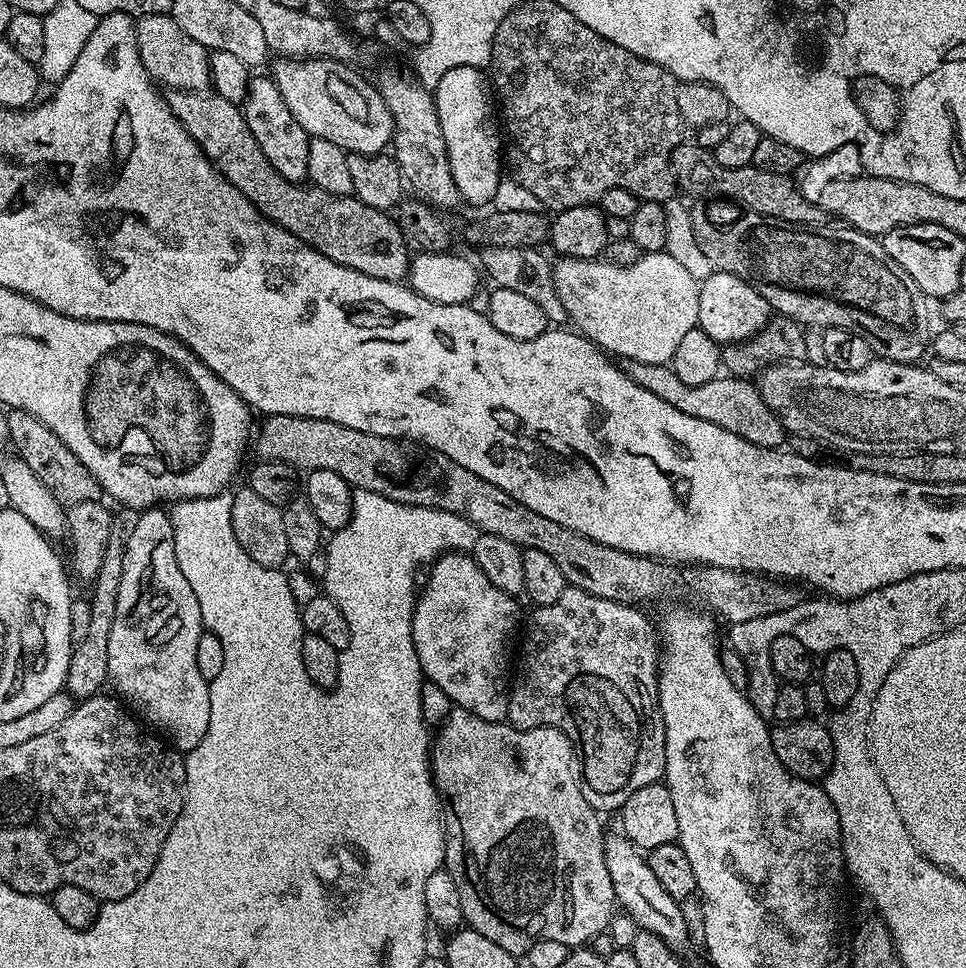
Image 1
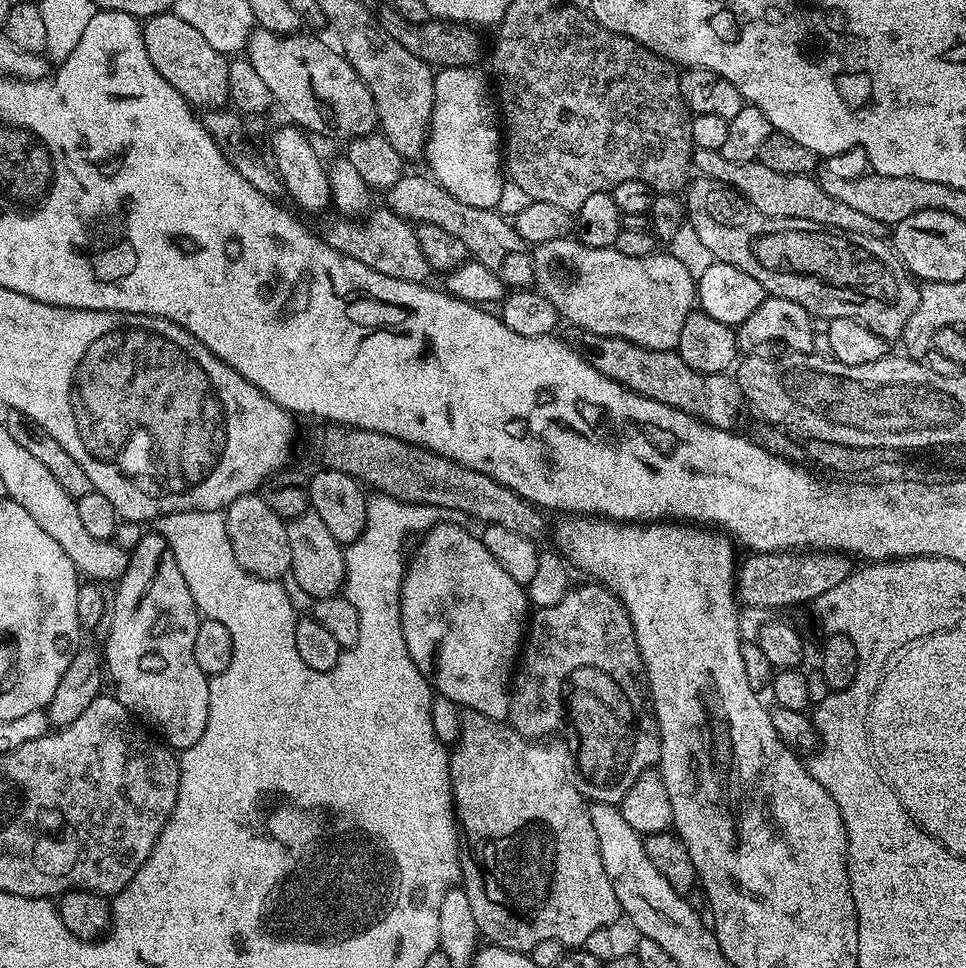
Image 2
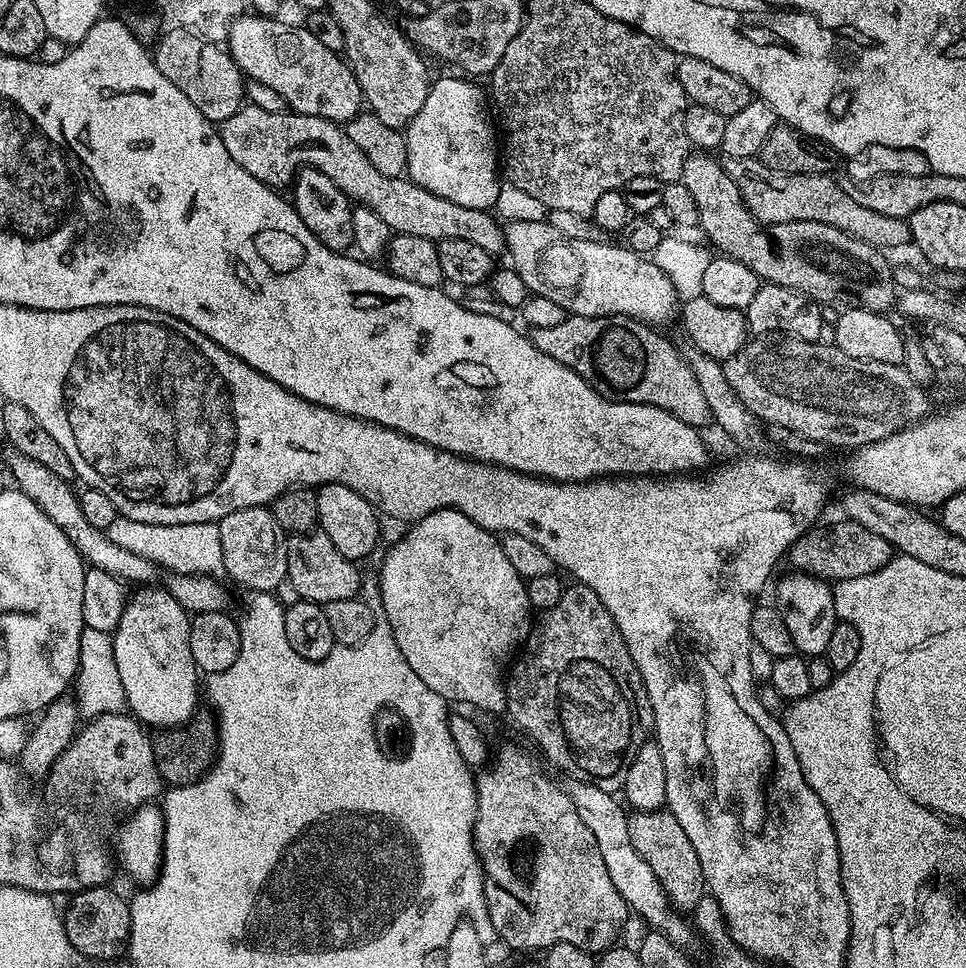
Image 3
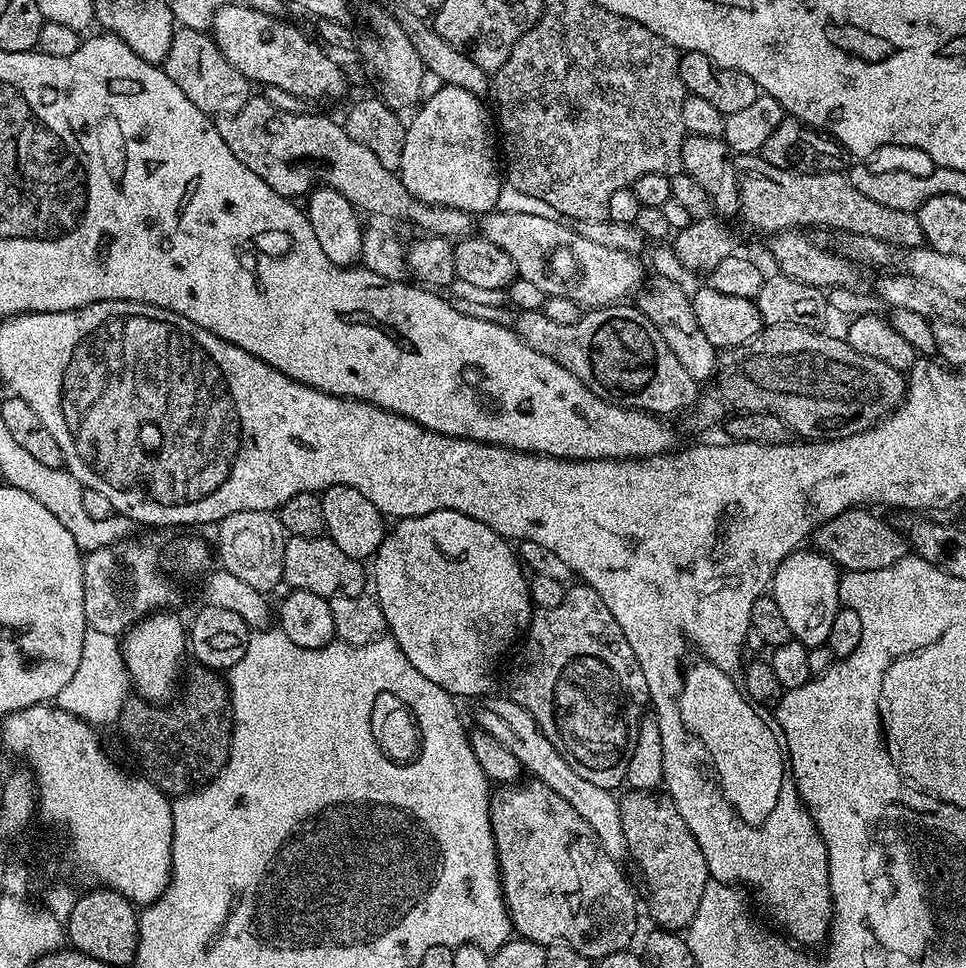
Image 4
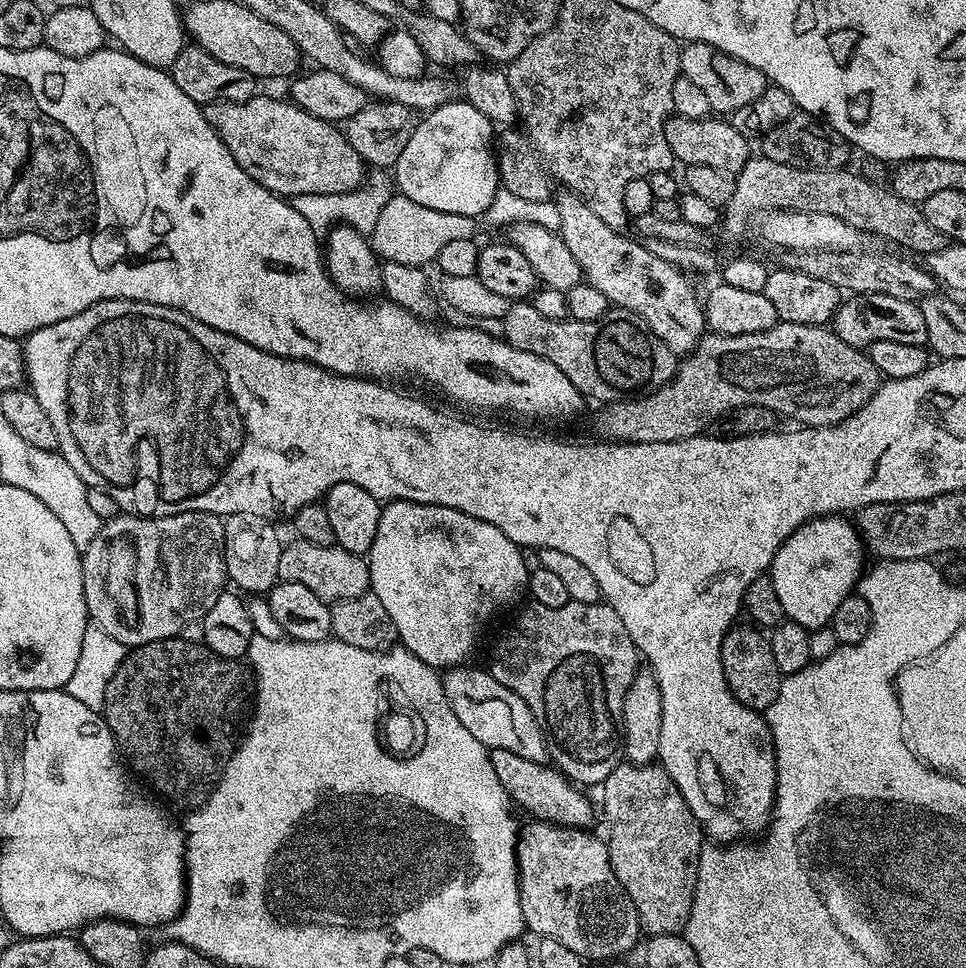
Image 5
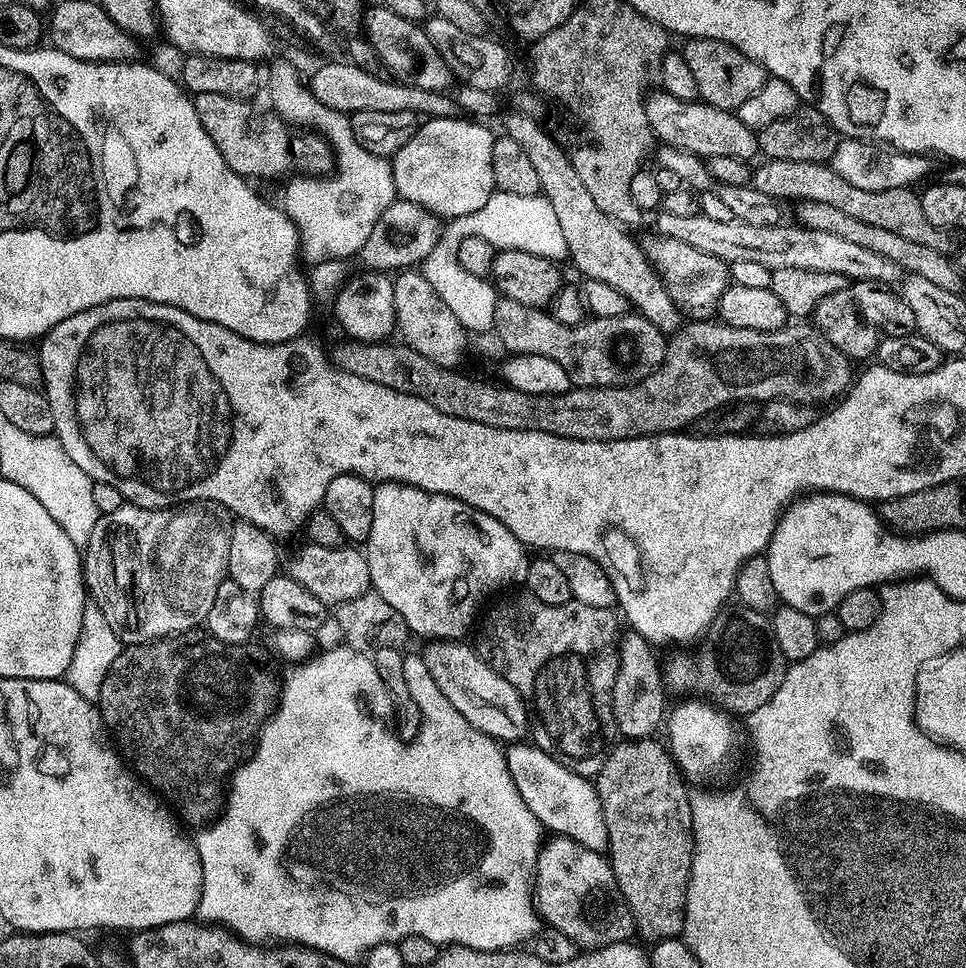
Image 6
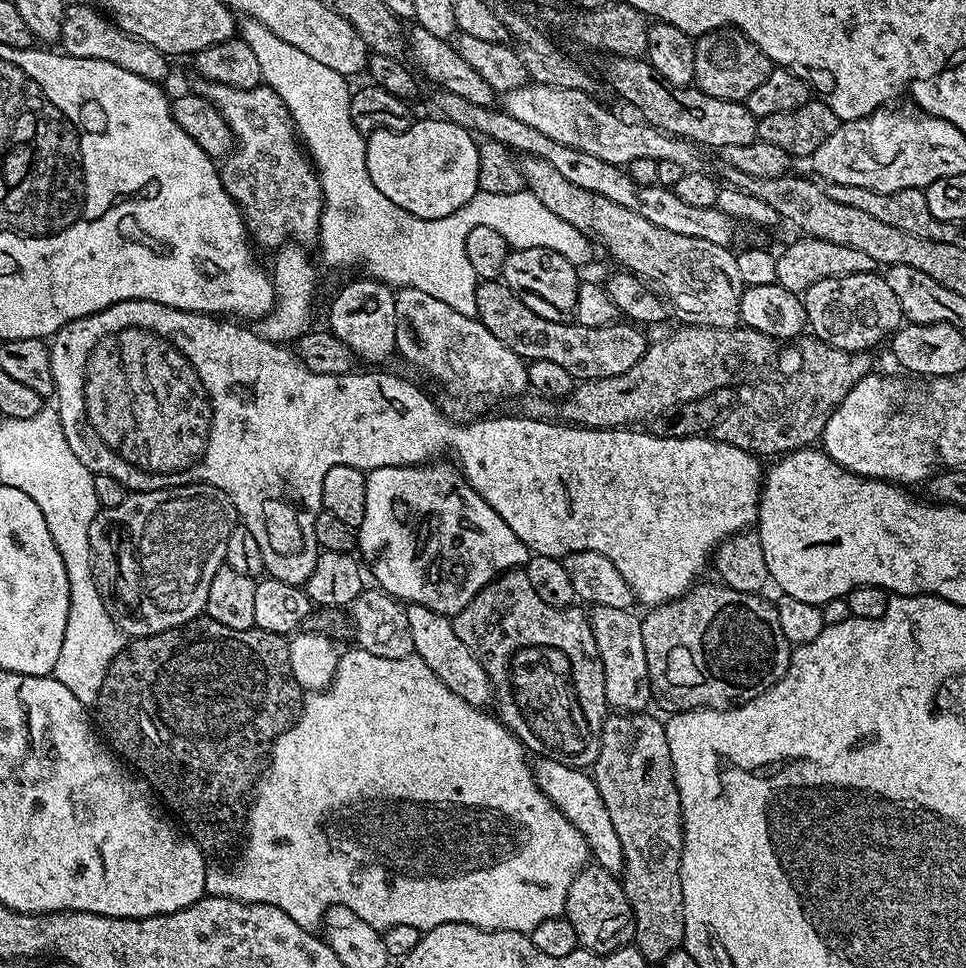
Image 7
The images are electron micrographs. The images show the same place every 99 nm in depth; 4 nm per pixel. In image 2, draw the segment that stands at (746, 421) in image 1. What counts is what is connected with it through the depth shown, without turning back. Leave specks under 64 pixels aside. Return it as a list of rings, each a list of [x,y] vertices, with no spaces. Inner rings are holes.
[[[593,332],[583,333],[582,339],[584,341],[578,344],[578,348],[584,359],[590,362],[590,366],[594,366],[594,370],[618,382],[623,388],[629,388],[654,402],[662,402],[674,410],[682,410],[688,416],[703,420],[711,428],[733,427],[732,419],[740,412],[742,393],[731,375],[704,376],[701,372],[690,370],[690,366],[682,362],[680,353],[675,350],[650,350],[629,340],[599,336]]]

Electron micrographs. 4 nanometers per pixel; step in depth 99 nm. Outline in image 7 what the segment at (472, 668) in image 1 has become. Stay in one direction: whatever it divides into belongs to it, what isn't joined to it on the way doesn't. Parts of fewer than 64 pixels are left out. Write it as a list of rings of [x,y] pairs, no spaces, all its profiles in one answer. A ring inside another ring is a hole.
[[[444,462],[411,464],[409,468],[376,468],[373,472],[367,473],[366,518],[362,518],[362,526],[358,530],[358,552],[371,579],[373,576],[377,580],[373,581],[378,585],[380,591],[387,592],[389,596],[395,596],[405,605],[421,604],[438,614],[451,618],[457,616],[497,576],[504,572],[523,569],[528,562],[530,553],[528,547],[522,542],[522,538],[518,538],[518,534],[514,534],[514,530],[510,530],[510,526],[506,526],[506,522],[502,522],[498,510],[494,510],[494,506],[490,506],[490,502],[486,502],[486,498],[482,498],[482,494],[478,494],[478,490],[474,490],[474,486],[470,486],[470,482],[459,467],[452,462],[449,464],[440,463]]]

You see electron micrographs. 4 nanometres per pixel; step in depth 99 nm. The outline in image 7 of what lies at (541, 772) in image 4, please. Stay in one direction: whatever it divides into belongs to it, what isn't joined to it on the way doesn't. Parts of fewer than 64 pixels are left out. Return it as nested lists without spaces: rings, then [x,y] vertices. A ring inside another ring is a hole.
[[[409,604],[406,611],[412,652],[420,656],[422,662],[426,662],[426,666],[430,666],[430,670],[434,670],[434,674],[442,678],[442,682],[446,682],[454,694],[458,694],[458,698],[470,702],[470,706],[475,708],[487,709],[494,700],[492,683],[480,659],[469,650],[466,642],[462,642],[462,638],[458,638],[458,634],[454,634],[451,619],[421,604]]]

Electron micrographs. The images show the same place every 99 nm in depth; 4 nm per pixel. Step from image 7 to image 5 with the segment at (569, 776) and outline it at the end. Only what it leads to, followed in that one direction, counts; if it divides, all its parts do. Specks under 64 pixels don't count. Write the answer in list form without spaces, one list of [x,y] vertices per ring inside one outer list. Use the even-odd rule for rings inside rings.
[[[493,748],[490,755],[494,774],[498,774],[498,782],[502,782],[509,801],[517,809],[525,808],[530,814],[529,817],[547,820],[549,824],[561,824],[567,828],[589,827],[588,823],[592,820],[592,804],[563,772],[548,764],[518,758],[518,754],[513,754],[511,750]]]

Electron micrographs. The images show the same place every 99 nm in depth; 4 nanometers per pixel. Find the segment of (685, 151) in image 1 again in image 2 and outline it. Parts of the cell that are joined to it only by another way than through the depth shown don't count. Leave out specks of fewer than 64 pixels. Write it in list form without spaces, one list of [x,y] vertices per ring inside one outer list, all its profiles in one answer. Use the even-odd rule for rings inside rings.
[[[701,148],[693,151],[692,167],[703,179],[717,180],[719,184],[735,188],[763,216],[802,218],[806,222],[818,222],[823,228],[835,228],[837,232],[850,234],[866,234],[870,238],[884,238],[889,235],[889,225],[878,218],[870,218],[870,214],[862,214],[862,210],[854,210],[854,206],[846,206],[846,202],[838,202],[838,198],[830,198],[830,194],[822,190],[819,179],[812,176],[778,174],[778,170],[770,170],[770,166],[762,166],[756,160],[735,164],[722,158],[720,151],[711,152]]]

